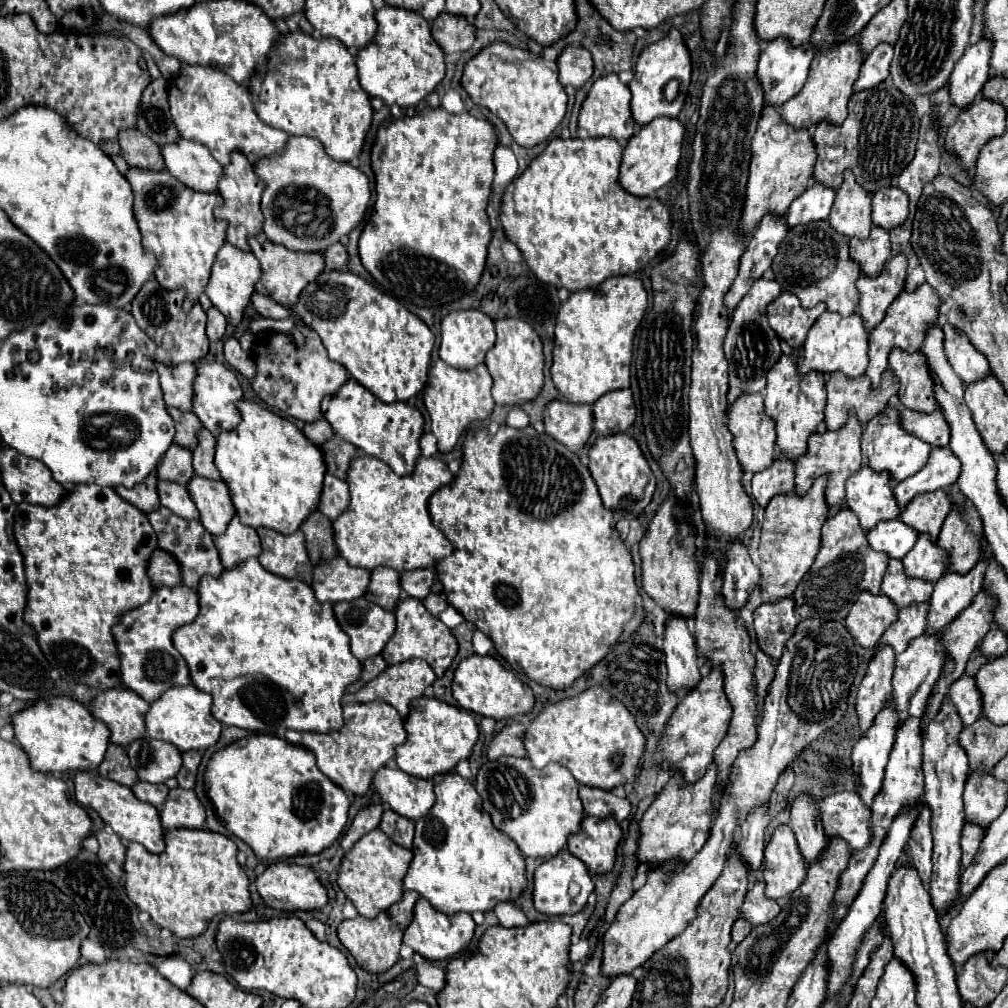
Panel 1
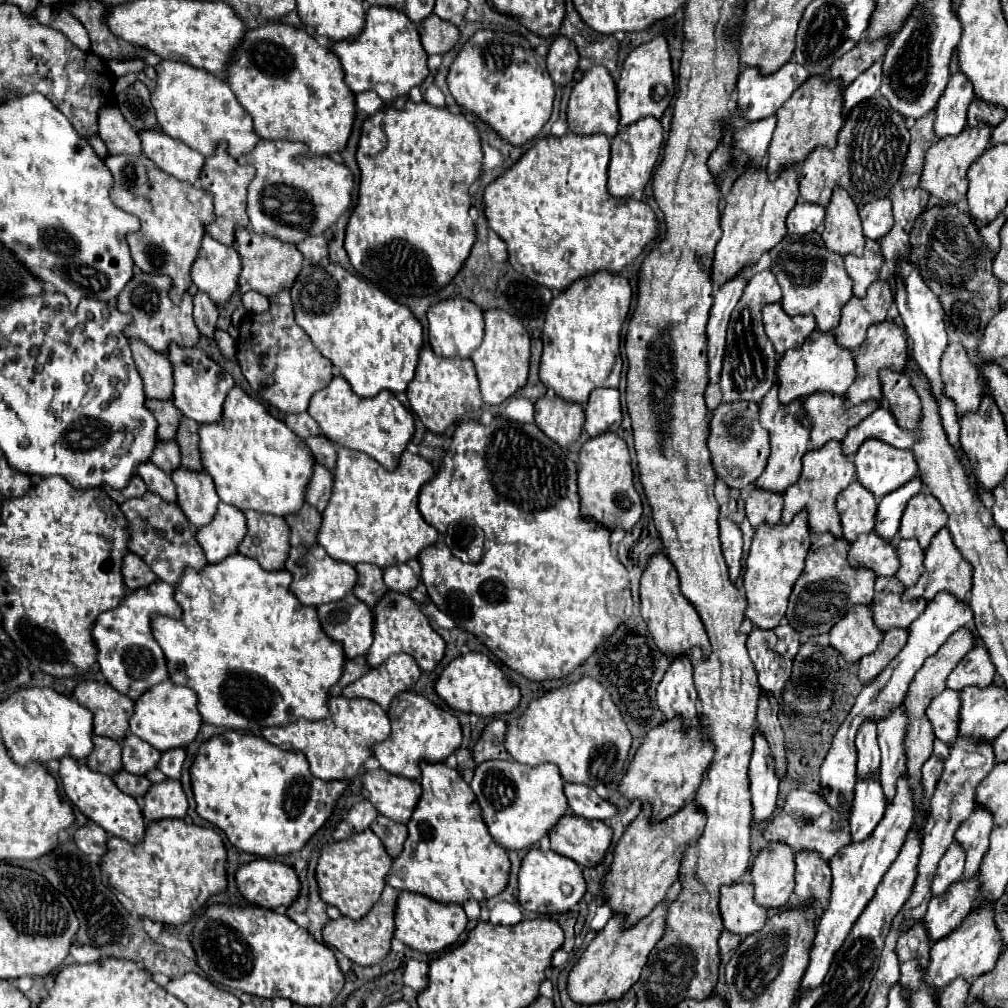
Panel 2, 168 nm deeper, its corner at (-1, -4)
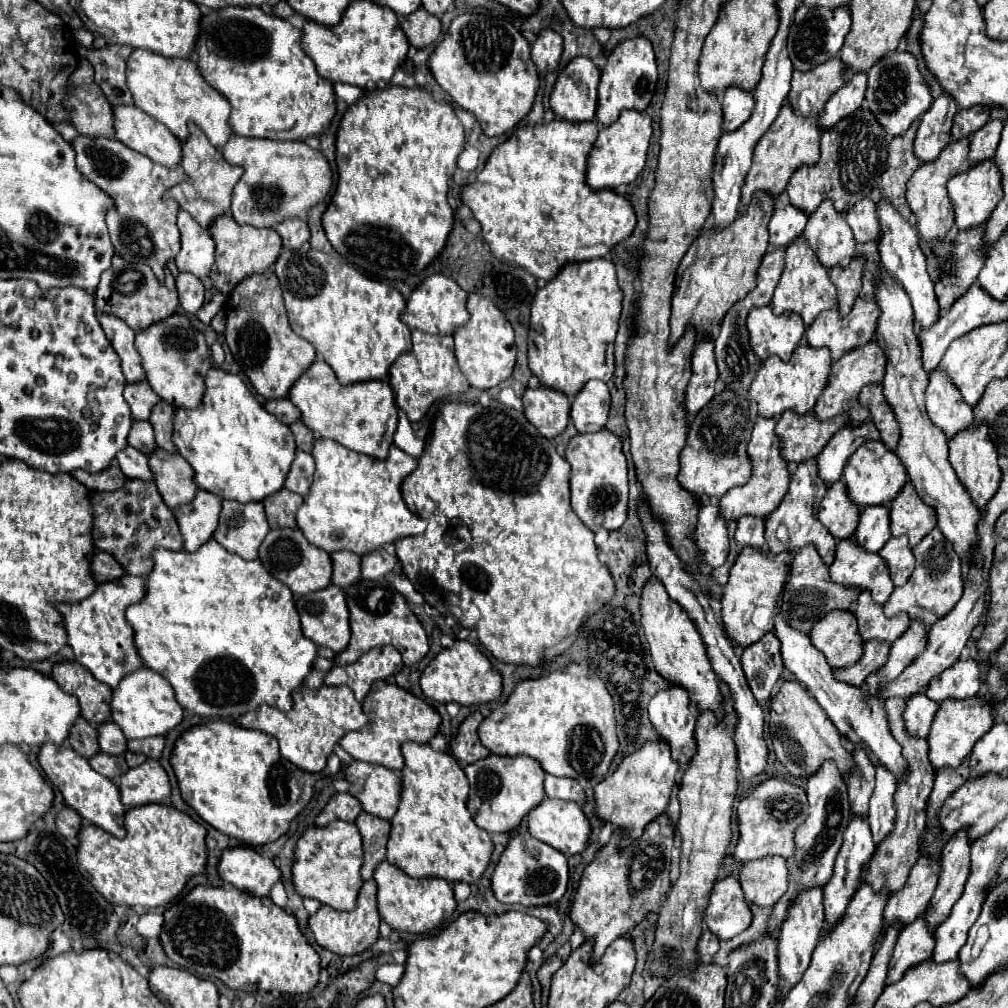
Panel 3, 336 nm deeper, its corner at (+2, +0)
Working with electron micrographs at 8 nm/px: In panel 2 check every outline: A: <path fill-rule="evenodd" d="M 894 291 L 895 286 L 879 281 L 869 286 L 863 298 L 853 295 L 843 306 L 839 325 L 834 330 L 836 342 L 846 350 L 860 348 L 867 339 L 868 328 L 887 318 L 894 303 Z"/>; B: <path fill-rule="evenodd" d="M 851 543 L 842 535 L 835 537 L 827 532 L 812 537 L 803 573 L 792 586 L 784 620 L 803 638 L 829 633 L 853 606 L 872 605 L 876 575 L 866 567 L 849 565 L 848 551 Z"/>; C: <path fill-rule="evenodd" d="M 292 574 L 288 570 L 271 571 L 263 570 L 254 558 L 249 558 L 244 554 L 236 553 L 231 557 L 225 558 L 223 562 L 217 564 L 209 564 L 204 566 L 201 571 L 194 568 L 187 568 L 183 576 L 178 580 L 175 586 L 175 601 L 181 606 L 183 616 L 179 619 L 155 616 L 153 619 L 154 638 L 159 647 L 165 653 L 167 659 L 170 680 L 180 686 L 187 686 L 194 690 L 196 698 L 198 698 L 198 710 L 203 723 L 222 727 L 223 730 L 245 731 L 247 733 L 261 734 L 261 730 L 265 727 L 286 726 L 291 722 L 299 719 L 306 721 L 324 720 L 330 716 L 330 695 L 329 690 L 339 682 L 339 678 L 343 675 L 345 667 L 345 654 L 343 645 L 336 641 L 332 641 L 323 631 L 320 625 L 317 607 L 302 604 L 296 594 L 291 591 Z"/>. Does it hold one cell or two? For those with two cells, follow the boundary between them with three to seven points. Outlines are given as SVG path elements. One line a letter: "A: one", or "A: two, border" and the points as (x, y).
A: one
B: one
C: one

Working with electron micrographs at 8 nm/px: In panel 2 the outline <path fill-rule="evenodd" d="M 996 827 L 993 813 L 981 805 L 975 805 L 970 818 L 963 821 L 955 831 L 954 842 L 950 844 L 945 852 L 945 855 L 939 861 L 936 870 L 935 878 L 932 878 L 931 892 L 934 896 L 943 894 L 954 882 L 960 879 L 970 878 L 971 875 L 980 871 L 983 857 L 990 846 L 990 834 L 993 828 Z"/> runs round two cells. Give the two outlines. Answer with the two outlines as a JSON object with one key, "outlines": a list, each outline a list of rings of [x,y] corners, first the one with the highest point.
{"outlines":[[[[975,805],[970,818],[963,821],[955,831],[954,841],[966,851],[966,862],[962,879],[980,871],[983,857],[990,846],[990,834],[996,827],[993,813],[981,805]]],[[[954,841],[939,861],[935,878],[932,878],[931,892],[934,896],[943,894],[954,882],[962,879],[966,862],[966,851]]]]}

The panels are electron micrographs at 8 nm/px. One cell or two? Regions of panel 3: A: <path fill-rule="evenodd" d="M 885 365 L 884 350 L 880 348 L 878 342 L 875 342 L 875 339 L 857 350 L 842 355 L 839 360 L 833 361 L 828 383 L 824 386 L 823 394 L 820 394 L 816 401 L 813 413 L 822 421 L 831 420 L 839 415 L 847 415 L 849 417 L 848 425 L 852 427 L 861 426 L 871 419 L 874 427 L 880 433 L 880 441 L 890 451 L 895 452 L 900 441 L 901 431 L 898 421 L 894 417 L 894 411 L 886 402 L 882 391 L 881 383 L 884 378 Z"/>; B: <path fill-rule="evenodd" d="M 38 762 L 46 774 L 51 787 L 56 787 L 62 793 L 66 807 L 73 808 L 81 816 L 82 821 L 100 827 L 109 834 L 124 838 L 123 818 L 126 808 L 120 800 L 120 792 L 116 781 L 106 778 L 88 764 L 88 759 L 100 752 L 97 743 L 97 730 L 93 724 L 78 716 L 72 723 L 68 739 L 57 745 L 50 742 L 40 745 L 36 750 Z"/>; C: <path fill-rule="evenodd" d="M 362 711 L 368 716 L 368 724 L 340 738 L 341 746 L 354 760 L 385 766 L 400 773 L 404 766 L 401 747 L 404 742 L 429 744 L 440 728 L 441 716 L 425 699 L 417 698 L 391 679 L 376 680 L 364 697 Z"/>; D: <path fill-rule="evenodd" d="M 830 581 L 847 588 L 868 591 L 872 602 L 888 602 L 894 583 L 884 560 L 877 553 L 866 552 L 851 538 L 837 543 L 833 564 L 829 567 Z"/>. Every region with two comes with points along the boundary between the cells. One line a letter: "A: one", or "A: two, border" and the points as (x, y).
A: two, border (880, 385), (874, 383), (867, 384), (858, 395), (857, 401), (868, 411), (870, 418)
B: two, border (65, 742), (76, 752), (87, 759)
C: one
D: one

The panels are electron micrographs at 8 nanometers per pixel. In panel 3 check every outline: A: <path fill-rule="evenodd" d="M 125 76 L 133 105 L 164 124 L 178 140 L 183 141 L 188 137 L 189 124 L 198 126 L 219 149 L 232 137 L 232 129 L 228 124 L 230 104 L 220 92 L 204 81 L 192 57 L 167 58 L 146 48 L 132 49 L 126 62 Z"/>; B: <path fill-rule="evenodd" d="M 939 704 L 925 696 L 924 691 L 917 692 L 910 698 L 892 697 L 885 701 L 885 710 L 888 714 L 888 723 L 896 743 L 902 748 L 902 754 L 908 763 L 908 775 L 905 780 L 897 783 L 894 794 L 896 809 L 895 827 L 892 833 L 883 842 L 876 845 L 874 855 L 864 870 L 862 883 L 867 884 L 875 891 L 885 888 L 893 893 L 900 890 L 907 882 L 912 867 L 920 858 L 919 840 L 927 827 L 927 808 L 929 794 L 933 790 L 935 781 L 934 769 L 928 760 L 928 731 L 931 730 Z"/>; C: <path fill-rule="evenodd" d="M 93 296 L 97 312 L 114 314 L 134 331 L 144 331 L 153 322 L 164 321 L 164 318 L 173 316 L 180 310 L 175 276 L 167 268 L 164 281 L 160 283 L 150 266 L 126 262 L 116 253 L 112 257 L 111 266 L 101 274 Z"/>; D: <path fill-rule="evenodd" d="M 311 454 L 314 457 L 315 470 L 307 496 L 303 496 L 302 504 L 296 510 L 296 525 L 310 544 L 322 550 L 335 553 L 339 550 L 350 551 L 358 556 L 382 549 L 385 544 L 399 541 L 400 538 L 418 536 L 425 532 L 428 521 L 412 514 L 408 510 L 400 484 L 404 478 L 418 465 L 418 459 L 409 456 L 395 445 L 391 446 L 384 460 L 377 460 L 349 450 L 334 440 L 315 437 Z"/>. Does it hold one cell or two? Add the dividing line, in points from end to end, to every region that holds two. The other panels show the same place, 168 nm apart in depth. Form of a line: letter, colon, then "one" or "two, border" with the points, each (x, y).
A: one
B: two, border (906, 699), (901, 714), (903, 727), (913, 736), (925, 739)
C: one
D: one

